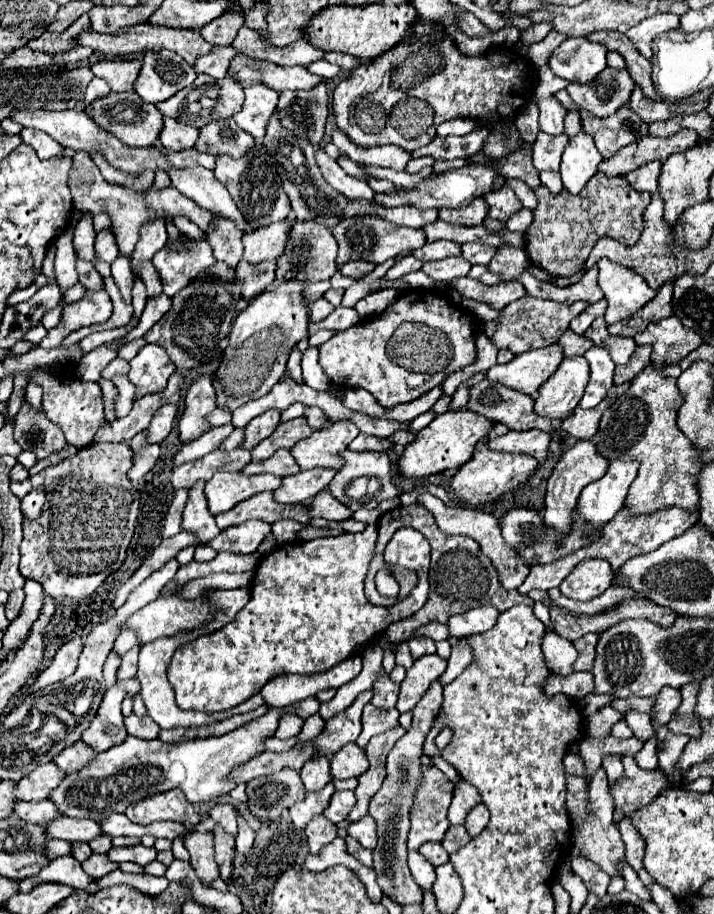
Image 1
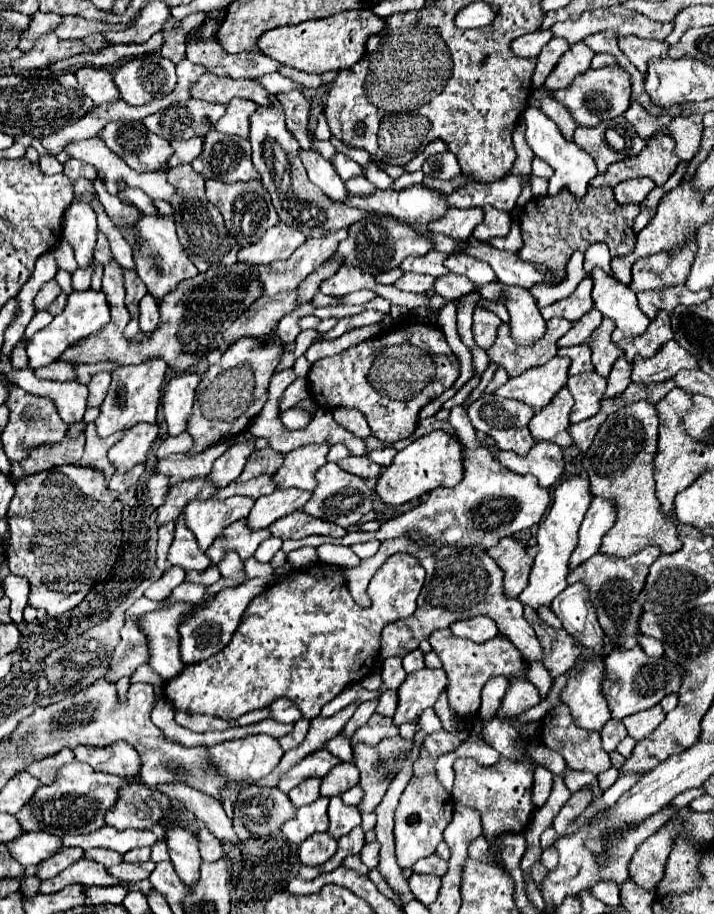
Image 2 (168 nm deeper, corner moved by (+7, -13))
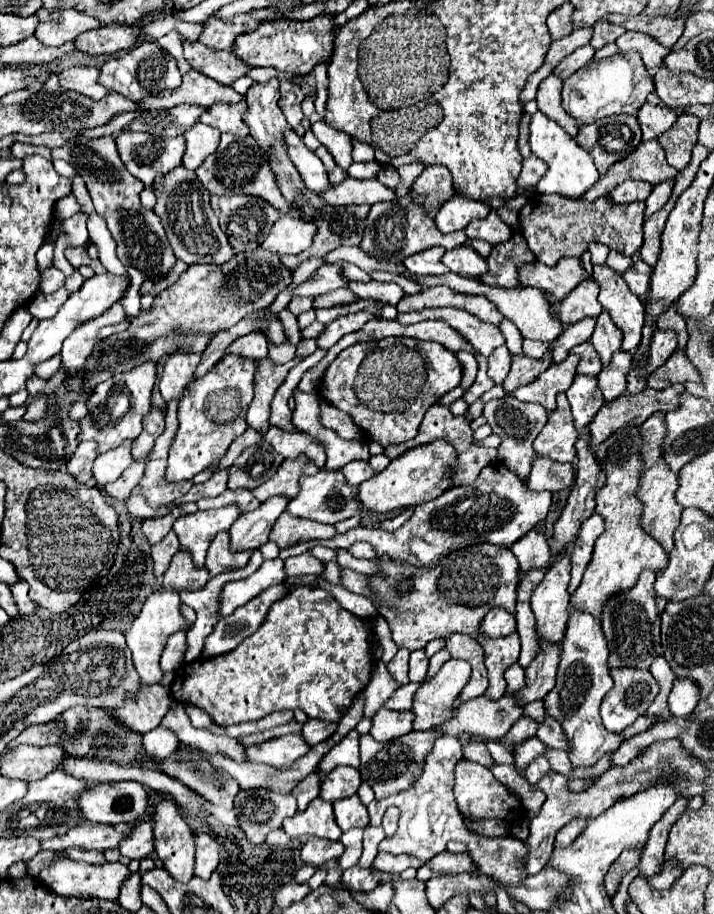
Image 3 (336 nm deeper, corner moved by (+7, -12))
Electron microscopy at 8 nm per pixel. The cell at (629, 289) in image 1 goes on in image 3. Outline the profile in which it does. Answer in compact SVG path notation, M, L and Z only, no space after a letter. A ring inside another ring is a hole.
M594 266L592 272L594 282L600 288L598 302L604 310L612 316L614 324L622 330L622 350L634 352L642 338L642 326L644 326L644 304L636 294L630 292L624 278L608 268L608 266Z

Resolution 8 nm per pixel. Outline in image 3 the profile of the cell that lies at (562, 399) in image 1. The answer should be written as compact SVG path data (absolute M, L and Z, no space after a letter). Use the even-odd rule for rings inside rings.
M558 394L558 408L550 414L548 424L534 440L534 450L540 456L548 456L556 462L572 462L574 460L574 444L578 440L578 432L572 424L572 412L566 394Z

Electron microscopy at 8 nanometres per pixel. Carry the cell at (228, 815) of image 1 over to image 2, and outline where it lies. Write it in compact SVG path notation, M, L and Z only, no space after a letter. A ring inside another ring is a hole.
M206 827L200 829L198 833L200 839L200 855L204 861L218 861L222 857L222 843L216 839Z

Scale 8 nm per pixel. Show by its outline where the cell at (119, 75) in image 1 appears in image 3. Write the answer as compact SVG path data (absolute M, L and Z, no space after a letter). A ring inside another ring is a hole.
M84 66L84 68L68 68L60 72L60 86L72 92L80 92L92 100L100 100L108 94L104 86L98 84L98 70Z

